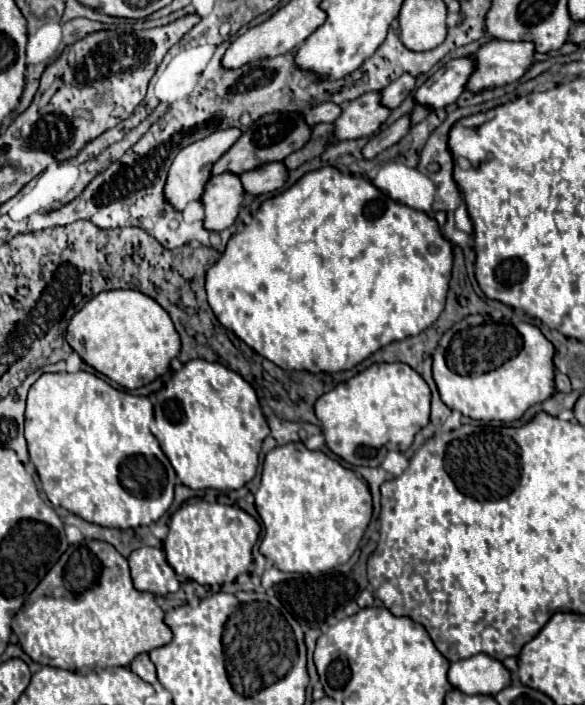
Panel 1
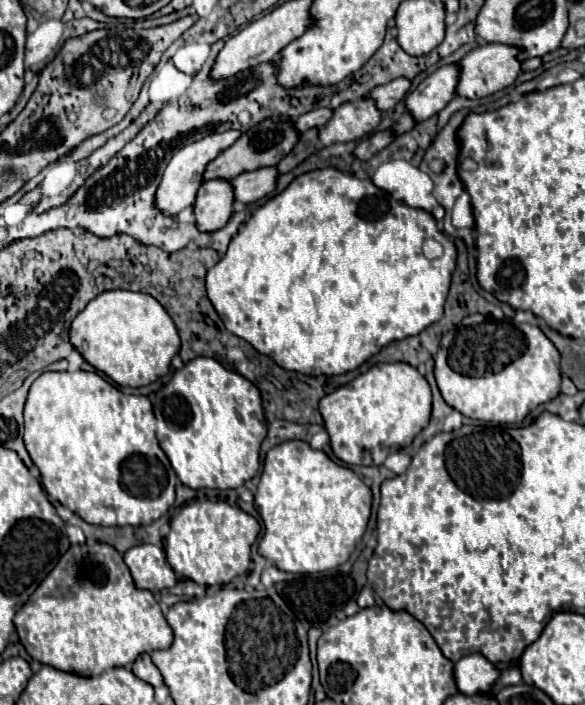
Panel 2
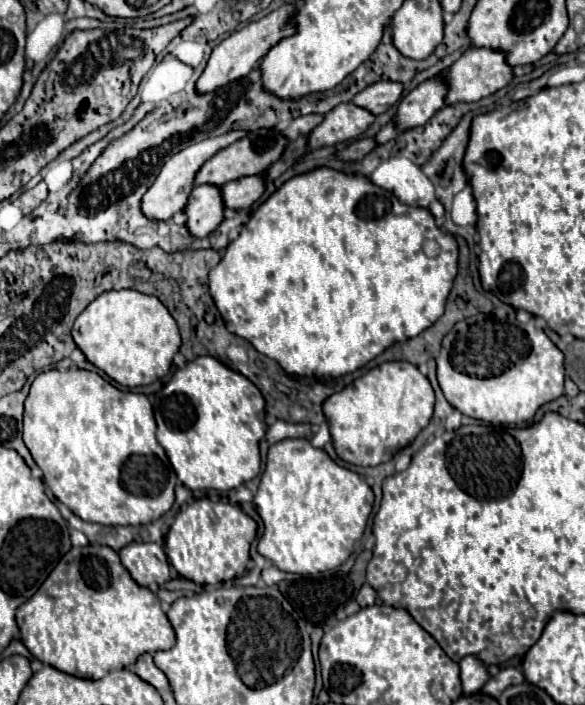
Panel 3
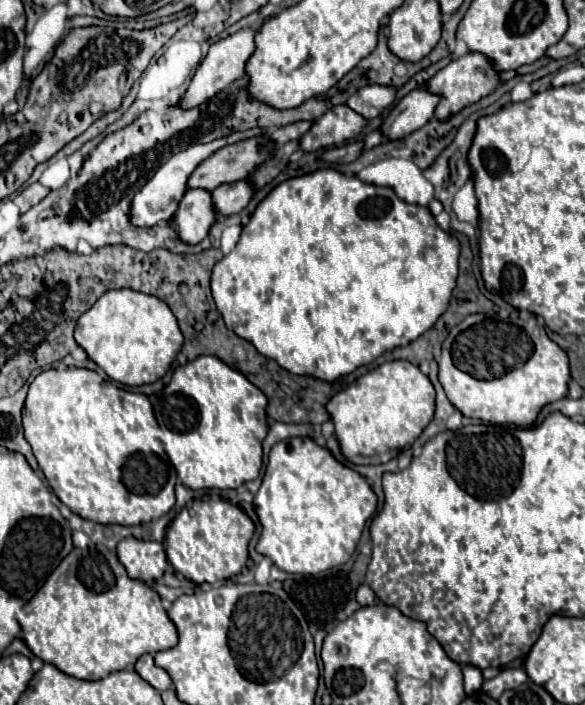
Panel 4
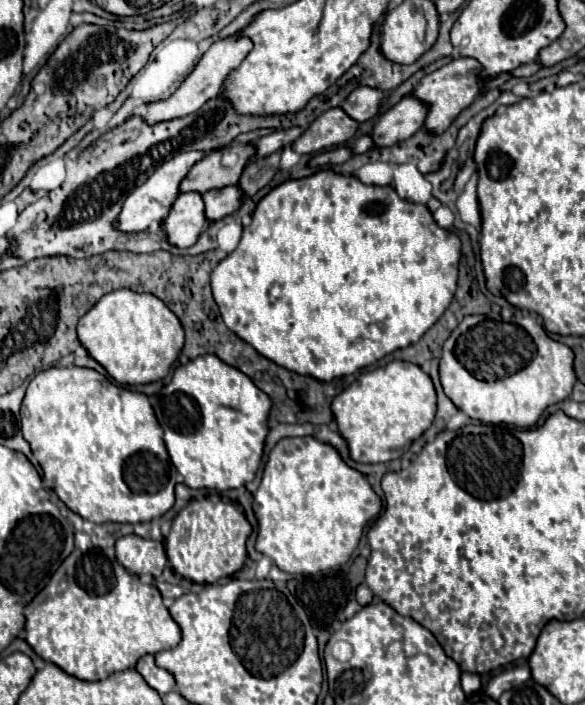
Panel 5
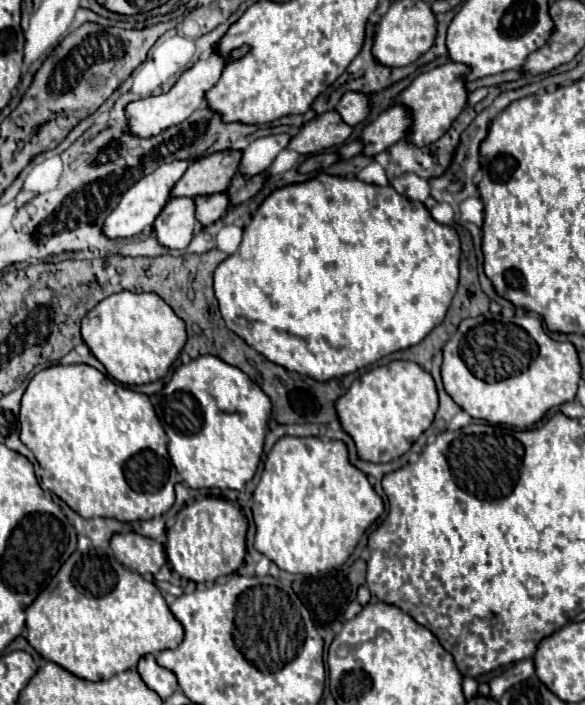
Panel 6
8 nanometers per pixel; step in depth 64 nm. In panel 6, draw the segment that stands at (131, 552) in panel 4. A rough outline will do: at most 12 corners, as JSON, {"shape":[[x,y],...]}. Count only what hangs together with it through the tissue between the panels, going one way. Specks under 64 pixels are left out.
{"shape":[[112,534],[110,548],[124,566],[156,574],[166,562],[156,540]]}

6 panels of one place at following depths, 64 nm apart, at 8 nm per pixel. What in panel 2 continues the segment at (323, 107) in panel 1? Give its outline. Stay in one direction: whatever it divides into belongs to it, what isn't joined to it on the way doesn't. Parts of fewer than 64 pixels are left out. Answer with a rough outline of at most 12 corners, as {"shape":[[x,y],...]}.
{"shape":[[318,108],[294,122],[298,132],[320,128],[330,120],[332,110]]}

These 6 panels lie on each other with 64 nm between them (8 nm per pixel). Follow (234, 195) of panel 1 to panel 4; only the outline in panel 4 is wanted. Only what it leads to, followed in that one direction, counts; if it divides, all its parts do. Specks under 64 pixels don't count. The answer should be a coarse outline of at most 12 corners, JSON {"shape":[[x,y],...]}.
{"shape":[[188,190],[172,218],[184,244],[198,244],[216,220],[210,192]]}

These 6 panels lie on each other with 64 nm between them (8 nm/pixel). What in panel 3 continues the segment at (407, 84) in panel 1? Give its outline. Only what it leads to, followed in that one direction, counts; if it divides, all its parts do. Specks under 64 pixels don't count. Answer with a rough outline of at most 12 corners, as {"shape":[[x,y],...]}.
{"shape":[[376,82],[352,102],[378,116],[402,96],[402,84]]}

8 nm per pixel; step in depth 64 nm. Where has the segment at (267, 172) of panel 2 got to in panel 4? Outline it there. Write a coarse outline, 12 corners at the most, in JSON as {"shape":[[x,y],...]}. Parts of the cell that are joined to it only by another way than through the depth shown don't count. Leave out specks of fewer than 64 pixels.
{"shape":[[246,180],[210,192],[218,216],[238,214],[254,188]]}

